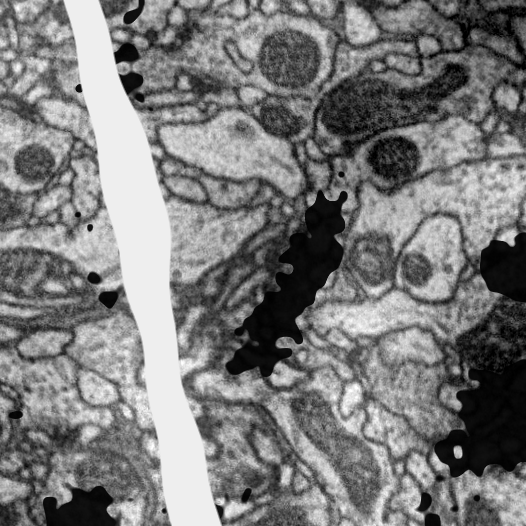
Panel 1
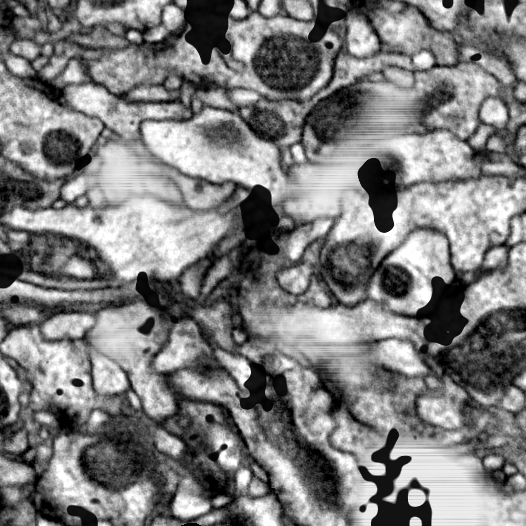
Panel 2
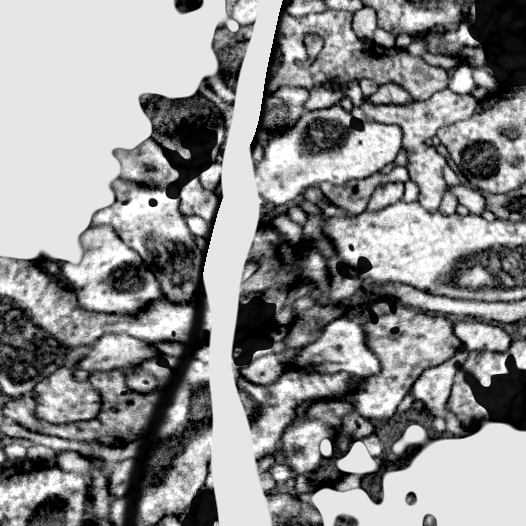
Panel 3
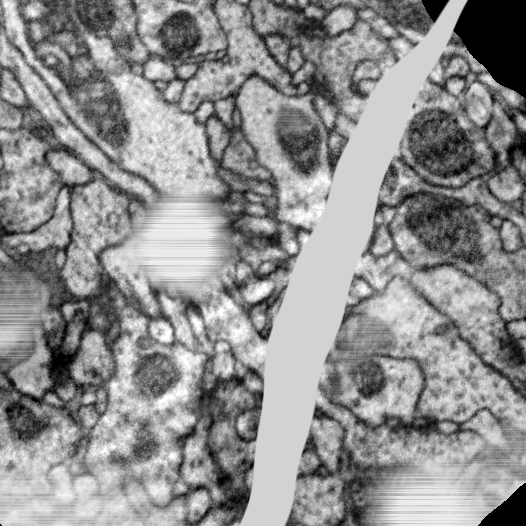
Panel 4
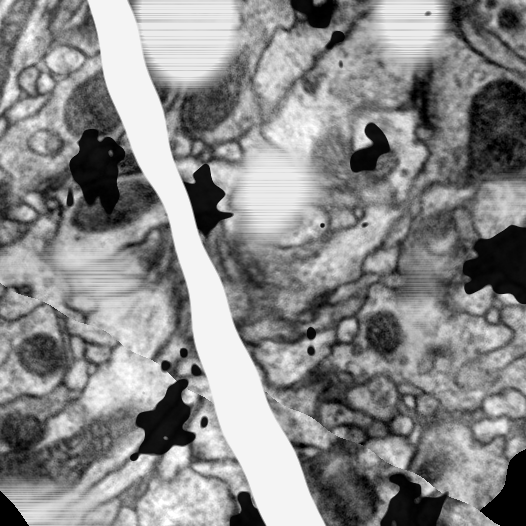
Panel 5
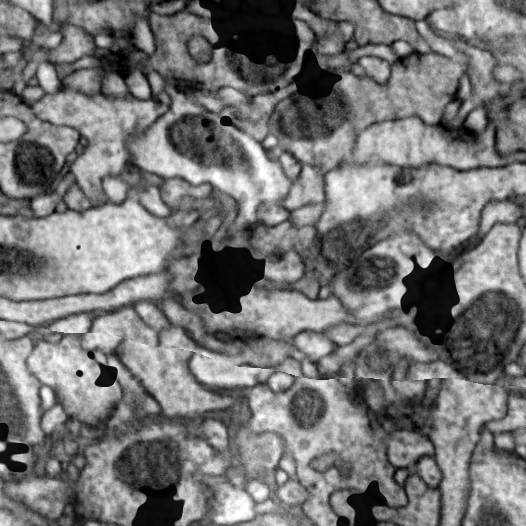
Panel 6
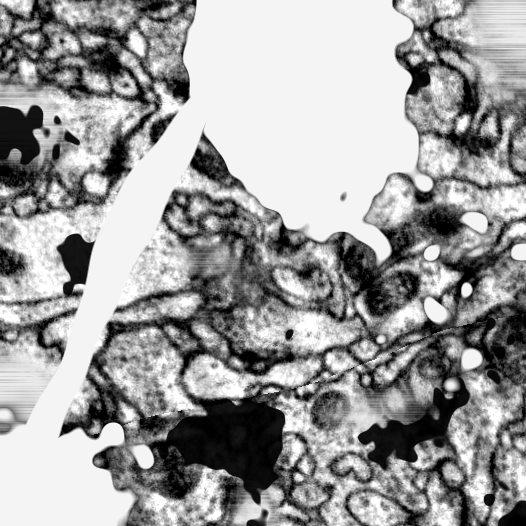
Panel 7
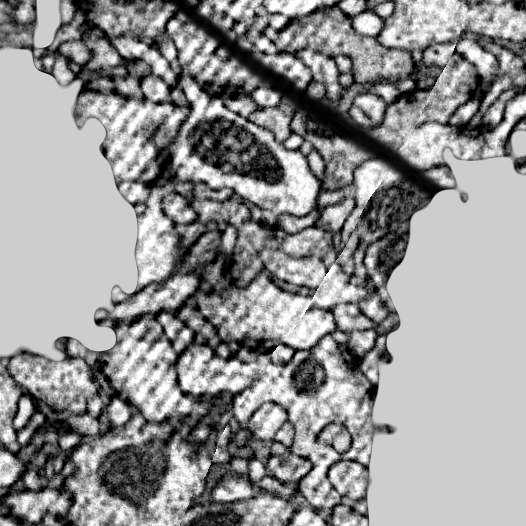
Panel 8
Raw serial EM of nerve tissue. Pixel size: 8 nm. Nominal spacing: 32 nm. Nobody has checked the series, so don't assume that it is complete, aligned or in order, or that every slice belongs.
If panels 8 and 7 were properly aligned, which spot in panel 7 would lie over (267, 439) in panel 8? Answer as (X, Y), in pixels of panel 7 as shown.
(288, 468)

